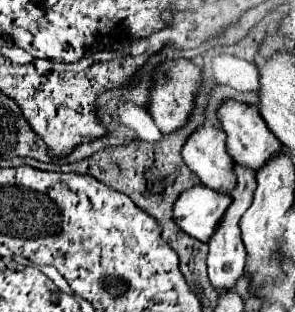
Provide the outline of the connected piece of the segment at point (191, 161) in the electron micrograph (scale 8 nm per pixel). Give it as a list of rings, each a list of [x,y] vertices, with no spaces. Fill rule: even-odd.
[[[199,127],[183,147],[183,159],[189,169],[209,189],[229,195],[237,177],[233,177],[233,159],[225,147],[225,133],[215,127]]]

